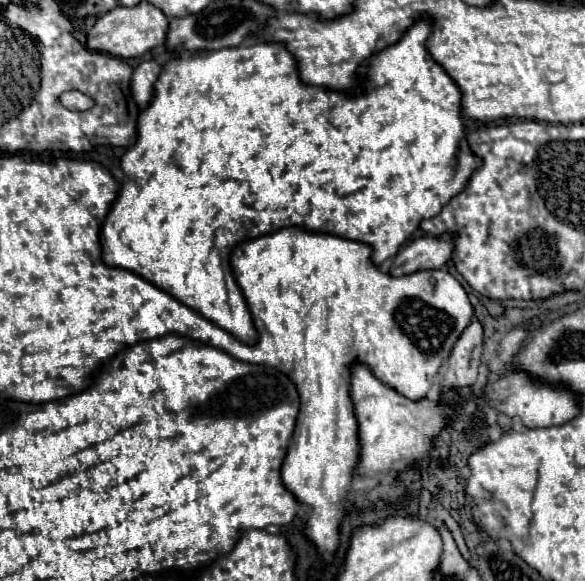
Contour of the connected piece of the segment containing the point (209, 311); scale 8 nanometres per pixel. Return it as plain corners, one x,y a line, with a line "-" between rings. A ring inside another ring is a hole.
421,17
415,21
403,37
393,43
391,47
385,47
383,51
371,55
367,59
367,65
359,65
357,77
361,79
361,85
357,85
353,91
335,91
327,87
307,85
299,77
297,59
287,49
285,43
251,43
251,45
239,45
239,47
227,47
219,51
195,51
179,55
165,63
159,79
153,85
153,99
151,103
141,111
137,121
137,143
133,149
129,149
123,159
121,167
125,171
121,191
117,201
113,203
103,229
101,229
101,245
103,245
103,263
115,265
121,269
129,269
143,277
145,281
157,285
161,291
169,293
183,305
195,309
205,319
213,321
227,333
235,335
237,339
251,343
257,337
257,331
253,329
253,319
249,313
249,307
245,303
245,297
233,277
229,255
231,247
237,245
247,237
257,237
265,233
273,233
281,227
303,227
307,231
317,233
333,233
345,239
361,241
373,247
373,263
381,265
387,257
395,255
399,247
407,241
407,237
413,235
413,231
419,227
423,219
435,217
445,203
449,203
451,197
461,193
471,175
481,167
481,157
477,157
467,141
467,131
463,123
463,109
461,109
461,89
457,83
447,75
447,71
431,57
431,53
425,47
425,41
429,39
433,31
433,21
429,17

